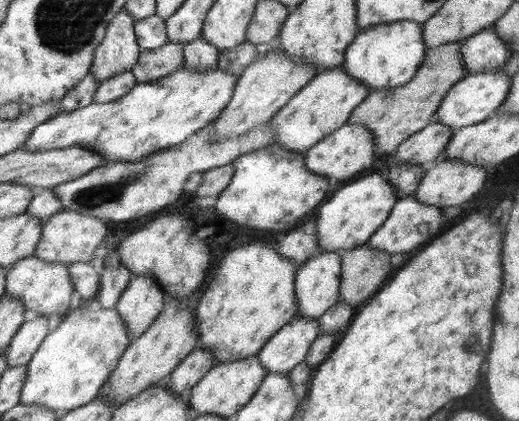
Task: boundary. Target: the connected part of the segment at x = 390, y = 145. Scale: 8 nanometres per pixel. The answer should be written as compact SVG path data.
M462 41L449 42L428 48L424 60L416 74L403 85L396 88L371 90L368 96L352 111L347 124L365 126L374 135L377 155L389 155L412 133L418 132L435 120L437 108L446 93L467 71L460 54Z

